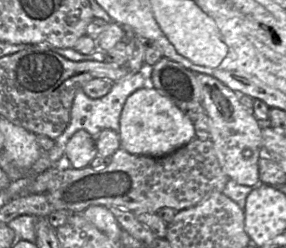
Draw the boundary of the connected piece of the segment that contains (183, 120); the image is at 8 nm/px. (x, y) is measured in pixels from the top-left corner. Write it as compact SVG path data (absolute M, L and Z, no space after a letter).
M141 88L126 100L120 116L120 147L132 155L165 157L196 137L193 121L155 88Z

